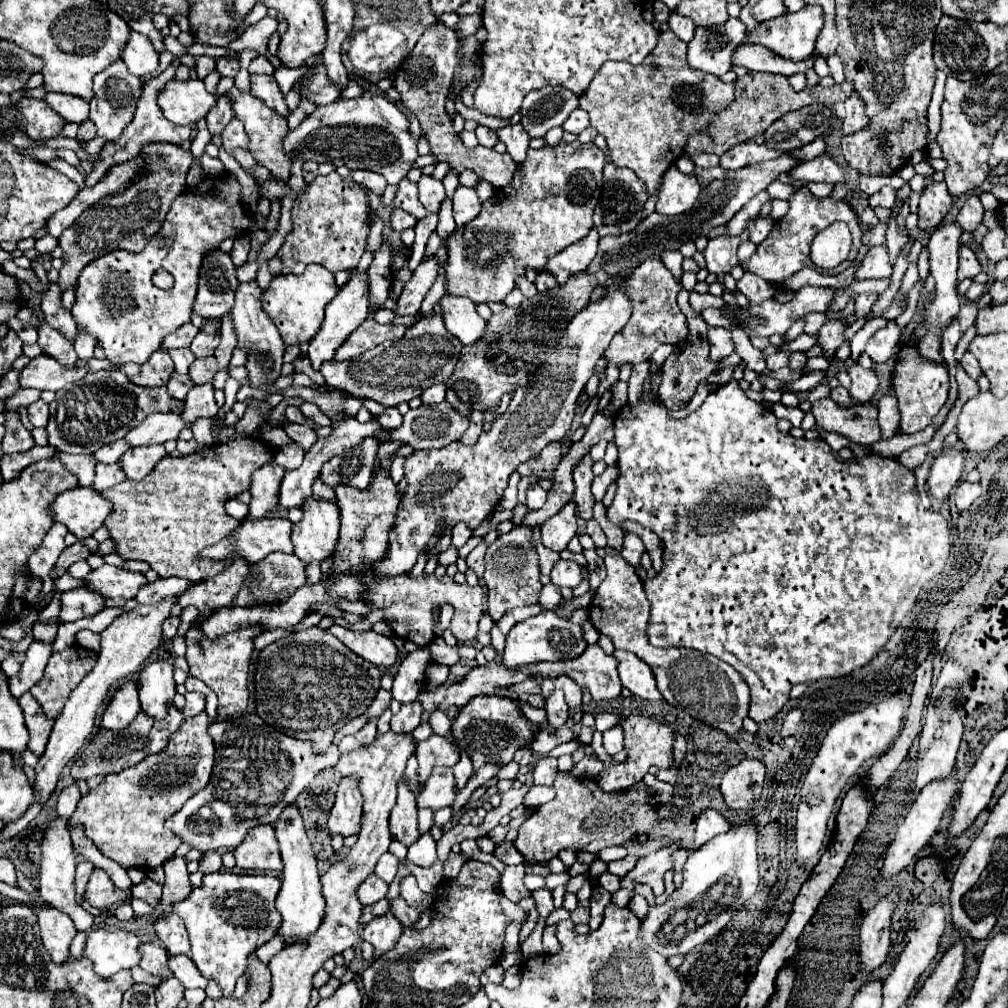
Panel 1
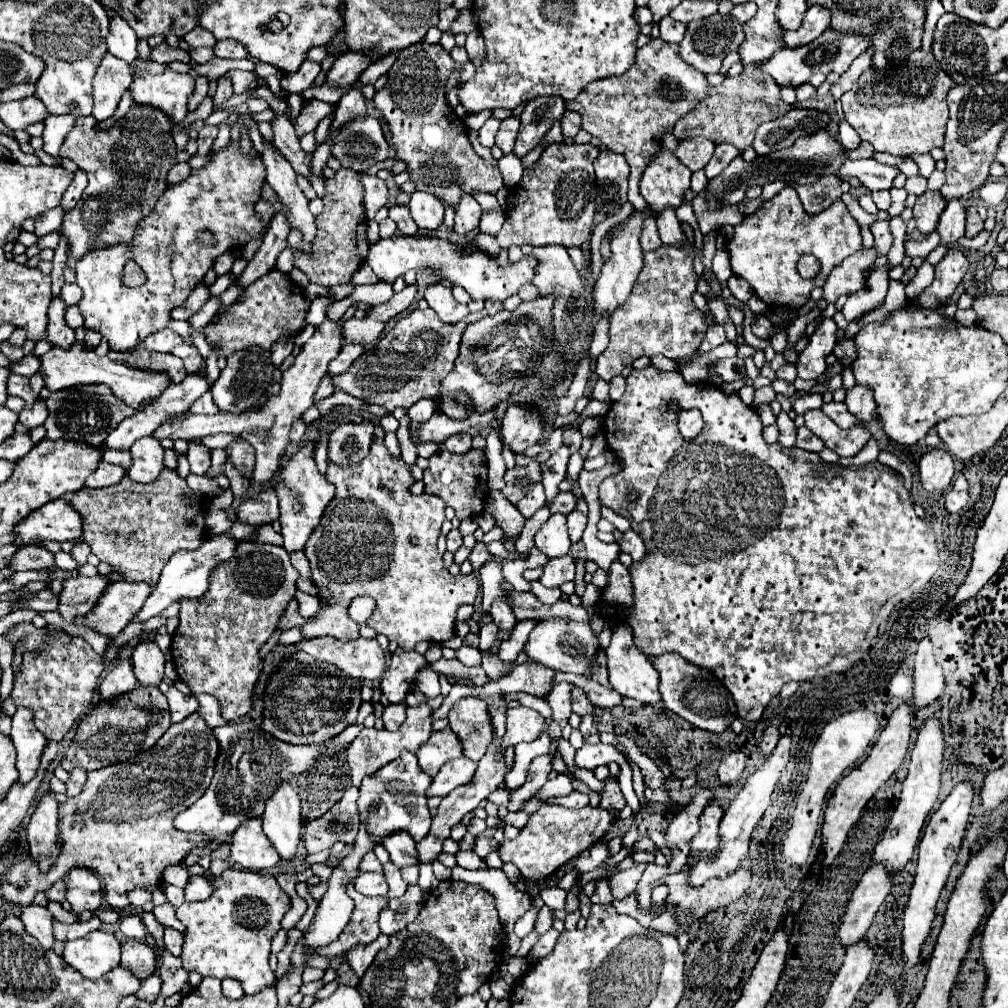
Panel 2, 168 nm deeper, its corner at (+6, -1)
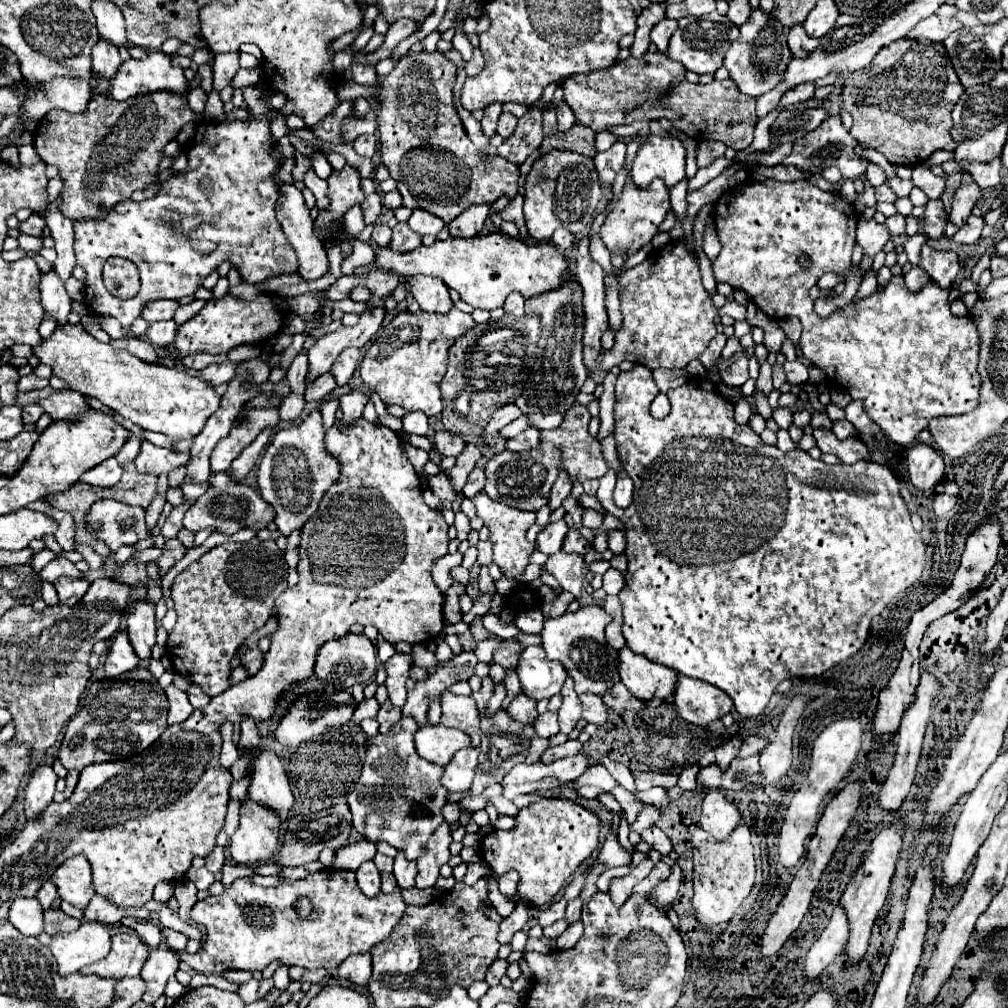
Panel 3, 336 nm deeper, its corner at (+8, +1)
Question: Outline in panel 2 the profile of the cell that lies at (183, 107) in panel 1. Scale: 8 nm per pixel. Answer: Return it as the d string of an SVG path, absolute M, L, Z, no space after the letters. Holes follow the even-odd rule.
M167 69L161 75L135 75L133 73L133 99L139 105L159 107L173 123L179 123L189 113L187 103L193 95L195 79L191 75L175 73Z

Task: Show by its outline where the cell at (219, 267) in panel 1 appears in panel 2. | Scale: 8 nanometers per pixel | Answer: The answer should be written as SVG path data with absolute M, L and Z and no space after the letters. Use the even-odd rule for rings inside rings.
M205 281L197 283L195 291L189 295L189 299L183 303L183 307L181 307L181 309L175 309L175 311L171 313L171 317L173 317L173 319L189 319L193 313L197 313L197 311L211 299L211 291L209 291L209 289L211 289L211 287L209 287Z

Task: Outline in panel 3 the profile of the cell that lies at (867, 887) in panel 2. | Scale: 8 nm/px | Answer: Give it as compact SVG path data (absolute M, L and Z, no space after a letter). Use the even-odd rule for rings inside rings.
M837 905L837 909L831 915L829 925L819 935L819 939L811 945L811 949L803 961L803 965L805 965L803 975L807 981L815 981L821 975L821 971L843 953L847 937L849 937L849 925L847 925L843 909Z

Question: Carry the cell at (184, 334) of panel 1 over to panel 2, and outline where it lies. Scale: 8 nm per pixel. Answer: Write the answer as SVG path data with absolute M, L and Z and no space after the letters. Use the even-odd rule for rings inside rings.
M171 329L157 331L157 333L149 335L149 337L143 341L143 345L145 345L147 349L151 349L151 351L161 351L161 353L169 353L173 347L177 347L177 345L181 345L181 343L183 343L183 337L177 335L177 333L171 331Z

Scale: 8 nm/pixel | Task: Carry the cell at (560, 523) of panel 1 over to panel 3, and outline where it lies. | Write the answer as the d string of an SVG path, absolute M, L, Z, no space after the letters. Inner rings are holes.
M555 521L555 523L549 523L539 535L537 535L537 547L539 551L547 553L547 555L553 555L561 549L563 545L563 539L567 535L569 527L565 525L565 521Z

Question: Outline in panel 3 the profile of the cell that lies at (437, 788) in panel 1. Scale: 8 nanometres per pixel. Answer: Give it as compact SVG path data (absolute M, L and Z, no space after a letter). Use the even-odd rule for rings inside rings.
M465 747L455 753L455 757L445 765L443 773L443 785L449 791L467 791L471 787L475 767L477 767L479 749L477 747Z

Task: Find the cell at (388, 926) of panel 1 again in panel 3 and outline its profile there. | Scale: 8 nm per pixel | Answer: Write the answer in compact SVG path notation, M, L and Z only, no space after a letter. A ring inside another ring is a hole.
M353 955L339 965L339 977L365 987L371 977L371 955Z

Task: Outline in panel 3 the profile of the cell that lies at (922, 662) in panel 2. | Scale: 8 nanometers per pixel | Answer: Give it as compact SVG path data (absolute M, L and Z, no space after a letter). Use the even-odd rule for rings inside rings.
M921 671L921 683L917 687L917 695L915 695L915 701L909 705L909 709L905 711L903 715L903 721L901 721L901 727L899 727L899 747L897 747L897 755L895 755L895 763L893 767L889 769L889 775L879 791L879 797L877 797L877 803L883 811L887 813L895 813L901 809L913 781L915 781L915 769L917 769L917 761L919 761L919 755L921 755L921 743L923 743L923 735L925 735L925 725L929 721L929 715L931 715L931 703L933 703L933 697L937 693L937 679L929 673L929 671Z

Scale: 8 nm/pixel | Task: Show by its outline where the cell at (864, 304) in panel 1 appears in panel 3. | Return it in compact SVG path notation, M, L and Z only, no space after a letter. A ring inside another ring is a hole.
M785 361L783 371L787 377L787 383L791 385L803 385L807 381L807 367L801 367L799 361Z

